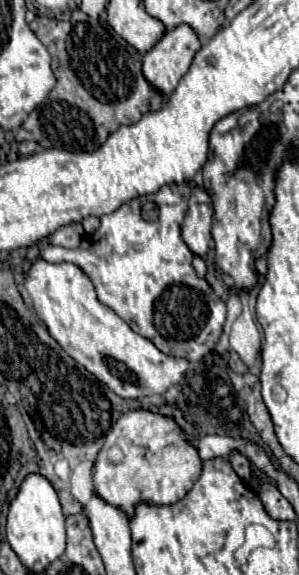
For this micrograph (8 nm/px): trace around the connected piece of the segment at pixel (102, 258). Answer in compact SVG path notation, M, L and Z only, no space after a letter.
M166 184L156 194L152 194L152 202L158 206L158 220L146 222L140 216L140 206L146 202L146 198L134 198L126 204L122 204L112 214L106 214L100 218L100 228L86 236L76 250L66 250L62 246L44 246L42 258L48 262L74 262L80 266L92 280L98 300L106 306L110 306L136 334L152 340L152 344L176 358L186 358L188 362L200 362L204 356L212 352L212 348L218 344L222 326L226 320L226 304L214 294L210 284L204 278L198 278L192 268L192 252L182 242L180 226L182 218L186 214L186 198L190 196L188 184Z

